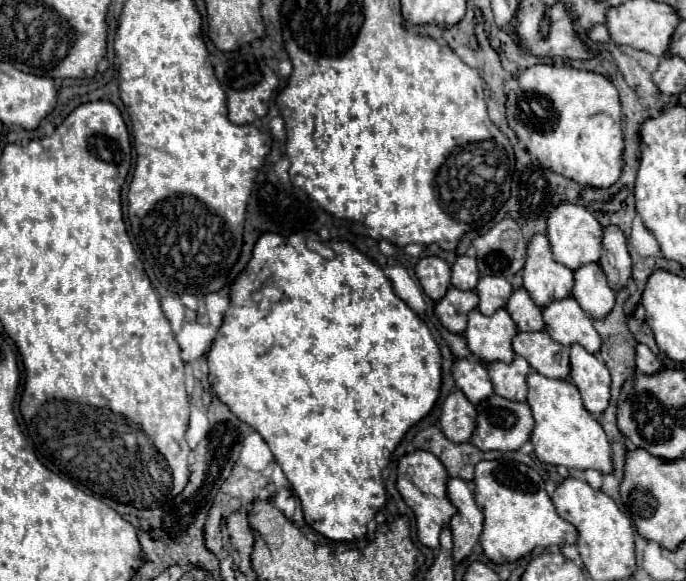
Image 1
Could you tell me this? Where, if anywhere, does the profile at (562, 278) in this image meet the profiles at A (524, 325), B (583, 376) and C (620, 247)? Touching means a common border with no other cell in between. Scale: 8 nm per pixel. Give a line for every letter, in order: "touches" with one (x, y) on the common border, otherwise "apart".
A: touches (531, 298)
B: apart
C: apart

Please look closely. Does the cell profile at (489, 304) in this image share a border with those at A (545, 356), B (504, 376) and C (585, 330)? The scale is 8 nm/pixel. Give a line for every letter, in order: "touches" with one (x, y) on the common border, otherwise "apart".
A: apart
B: apart
C: apart

